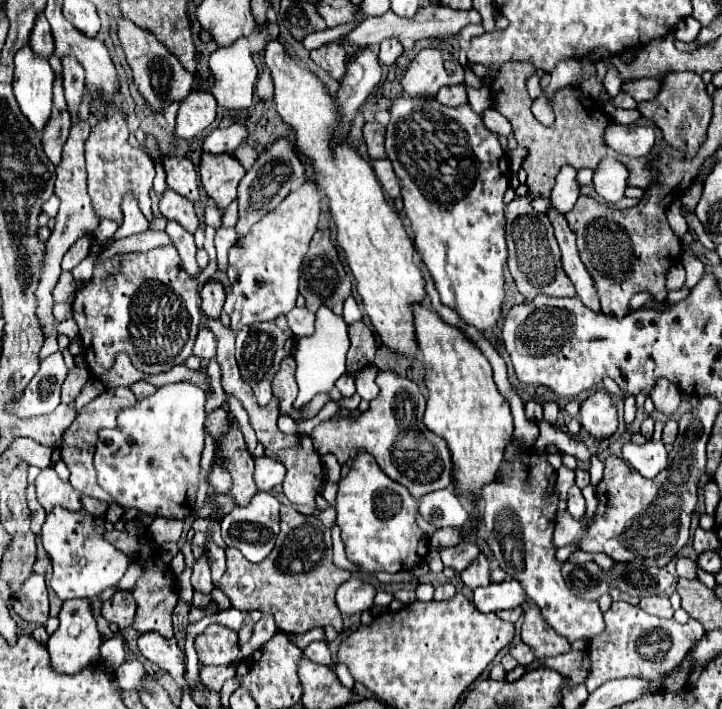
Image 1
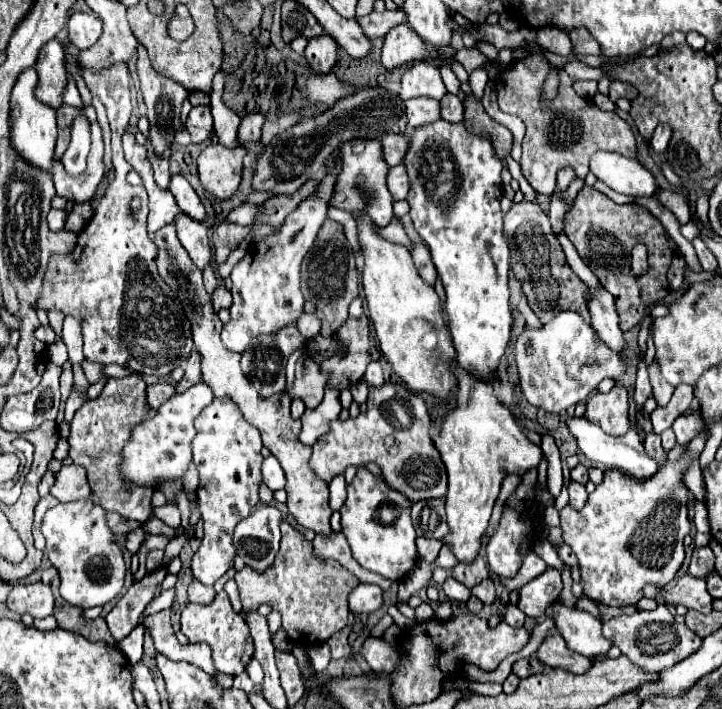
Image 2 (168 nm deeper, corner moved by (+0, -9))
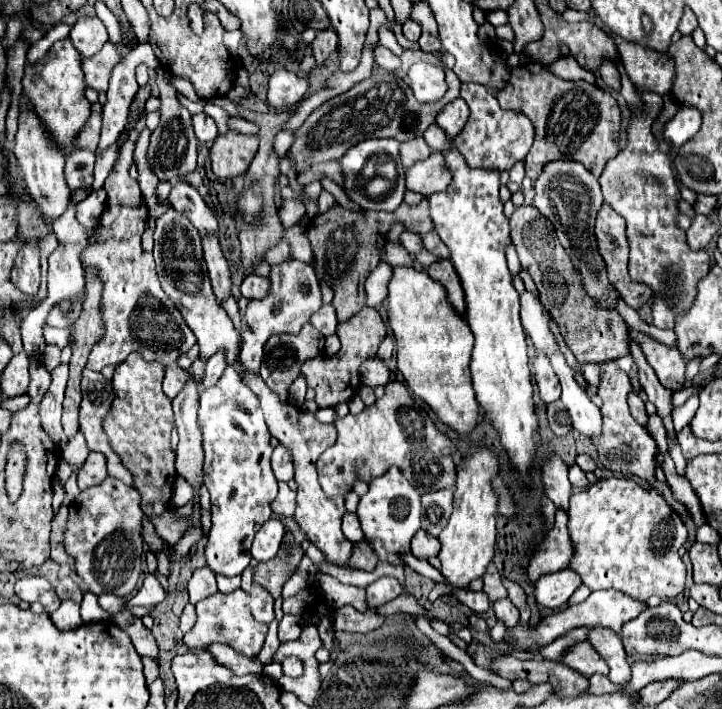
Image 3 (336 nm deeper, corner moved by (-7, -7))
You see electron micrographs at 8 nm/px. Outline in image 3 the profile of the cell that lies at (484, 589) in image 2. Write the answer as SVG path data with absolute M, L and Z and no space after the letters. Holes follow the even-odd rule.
M509 599L497 601L497 603L493 605L493 611L495 611L497 619L507 625L507 629L513 629L513 627L519 623L519 609L517 609Z

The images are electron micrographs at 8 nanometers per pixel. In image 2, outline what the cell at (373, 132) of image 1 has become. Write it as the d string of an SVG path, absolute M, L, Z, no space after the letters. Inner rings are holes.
M384 135L382 137L382 153L384 153L384 159L386 163L392 167L392 165L400 165L400 159L404 157L404 147L408 147L408 137L406 135Z

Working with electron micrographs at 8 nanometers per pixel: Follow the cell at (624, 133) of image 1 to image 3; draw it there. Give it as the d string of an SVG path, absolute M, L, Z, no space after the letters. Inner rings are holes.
M681 105L673 119L665 125L665 139L673 143L673 147L683 145L701 129L701 111L693 105Z

